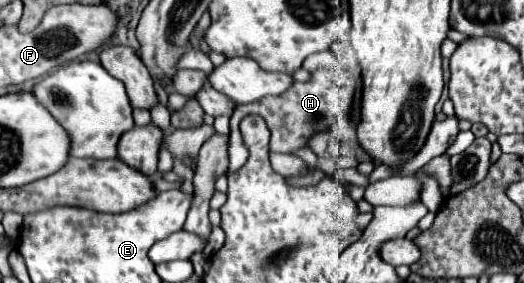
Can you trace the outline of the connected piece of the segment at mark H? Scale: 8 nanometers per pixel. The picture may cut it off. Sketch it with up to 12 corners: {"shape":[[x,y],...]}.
{"shape":[[318,69],[230,117],[230,173],[248,159],[240,121],[264,117],[274,153],[296,153],[352,115],[354,77]]}

